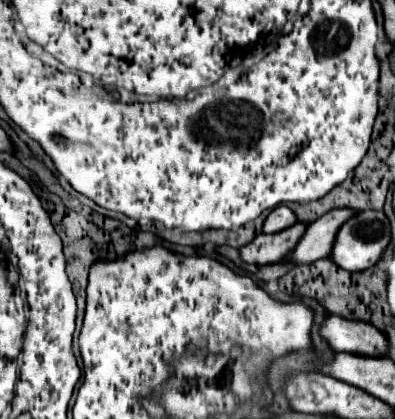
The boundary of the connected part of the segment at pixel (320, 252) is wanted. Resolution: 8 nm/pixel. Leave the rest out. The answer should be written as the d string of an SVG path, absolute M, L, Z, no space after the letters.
M342 207L342 209L332 209L328 215L322 215L320 219L312 221L308 231L296 245L296 251L292 251L286 257L286 261L292 261L296 265L306 265L306 263L314 263L314 259L328 257L332 253L336 233L340 231L340 227L358 213L360 211L356 209Z

